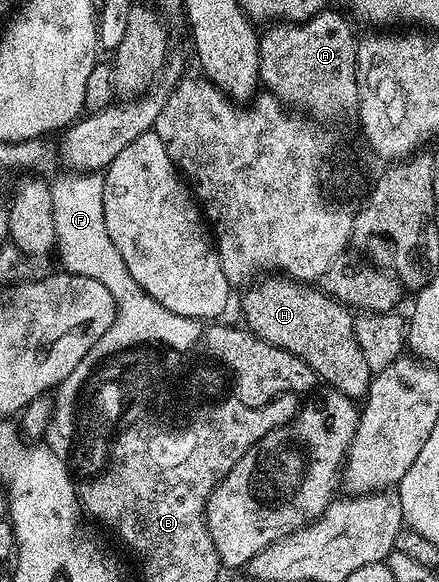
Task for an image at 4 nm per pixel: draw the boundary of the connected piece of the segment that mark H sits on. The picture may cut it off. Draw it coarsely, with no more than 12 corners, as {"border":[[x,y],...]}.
{"border":[[277,273],[244,288],[248,330],[364,400],[375,372],[355,315]]}

